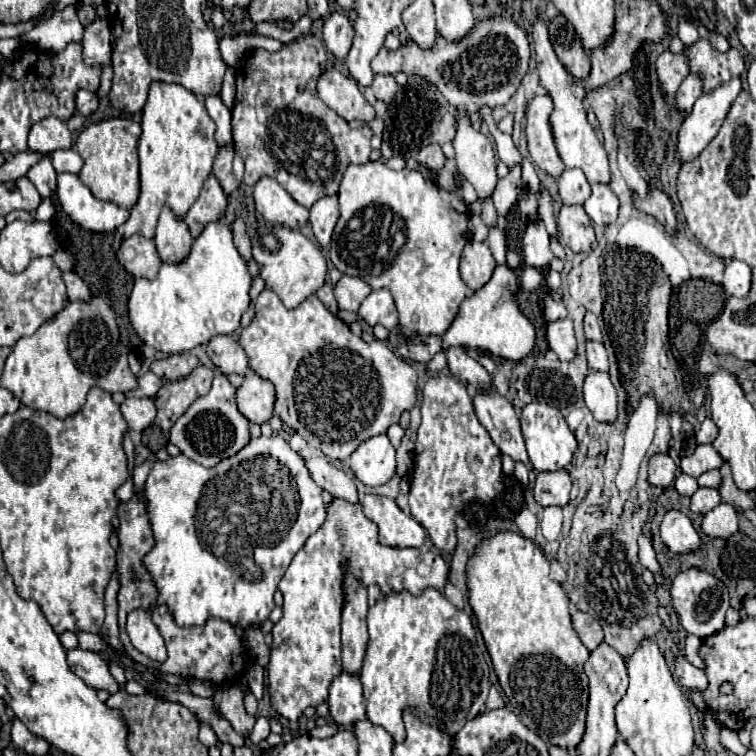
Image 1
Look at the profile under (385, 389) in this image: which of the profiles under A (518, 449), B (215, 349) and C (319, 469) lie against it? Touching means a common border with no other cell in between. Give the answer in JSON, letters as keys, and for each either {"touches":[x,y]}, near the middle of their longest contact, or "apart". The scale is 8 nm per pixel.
{"A":"apart","B":{"touches":[244,351]},"C":{"touches":[325,455]}}

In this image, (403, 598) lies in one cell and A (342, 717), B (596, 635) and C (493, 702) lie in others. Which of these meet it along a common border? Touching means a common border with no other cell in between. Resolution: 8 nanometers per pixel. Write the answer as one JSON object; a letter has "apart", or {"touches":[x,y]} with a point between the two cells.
{"A":{"touches":[362,695]},"B":"apart","C":{"touches":[486,697]}}

